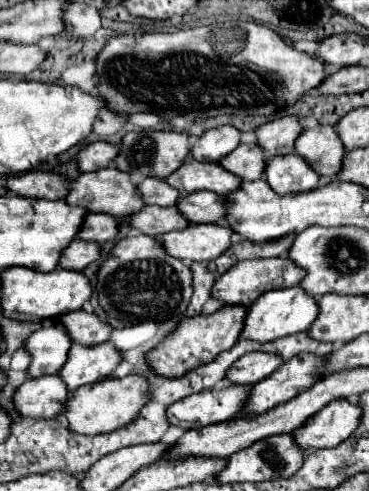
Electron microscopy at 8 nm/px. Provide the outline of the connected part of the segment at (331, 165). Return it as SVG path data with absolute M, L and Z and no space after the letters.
M317 125L301 133L295 143L295 153L303 155L319 175L335 177L341 171L341 157L345 157L347 151L335 133L335 127Z

